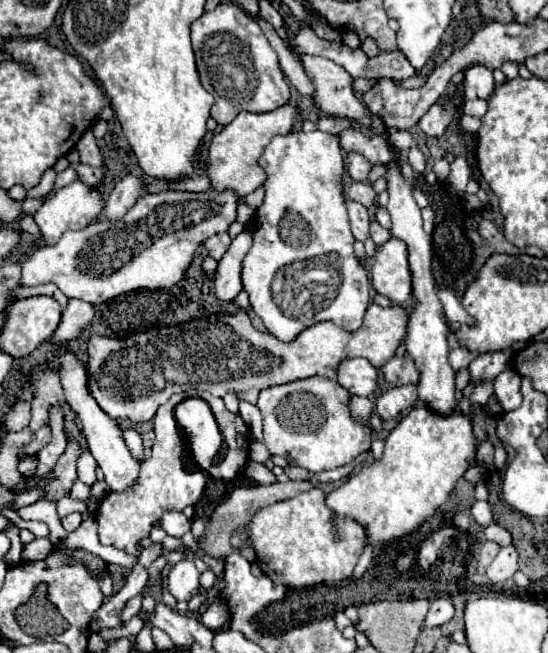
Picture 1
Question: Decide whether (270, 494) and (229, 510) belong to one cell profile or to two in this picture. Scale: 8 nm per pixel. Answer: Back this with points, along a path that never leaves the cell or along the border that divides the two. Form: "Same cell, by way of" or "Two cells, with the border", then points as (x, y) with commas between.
Same cell, by way of (248, 497)

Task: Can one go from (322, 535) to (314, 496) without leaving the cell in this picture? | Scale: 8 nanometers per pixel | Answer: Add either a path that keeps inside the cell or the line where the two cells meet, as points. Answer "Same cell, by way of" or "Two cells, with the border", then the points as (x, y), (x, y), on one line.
Same cell, by way of (320, 536)

